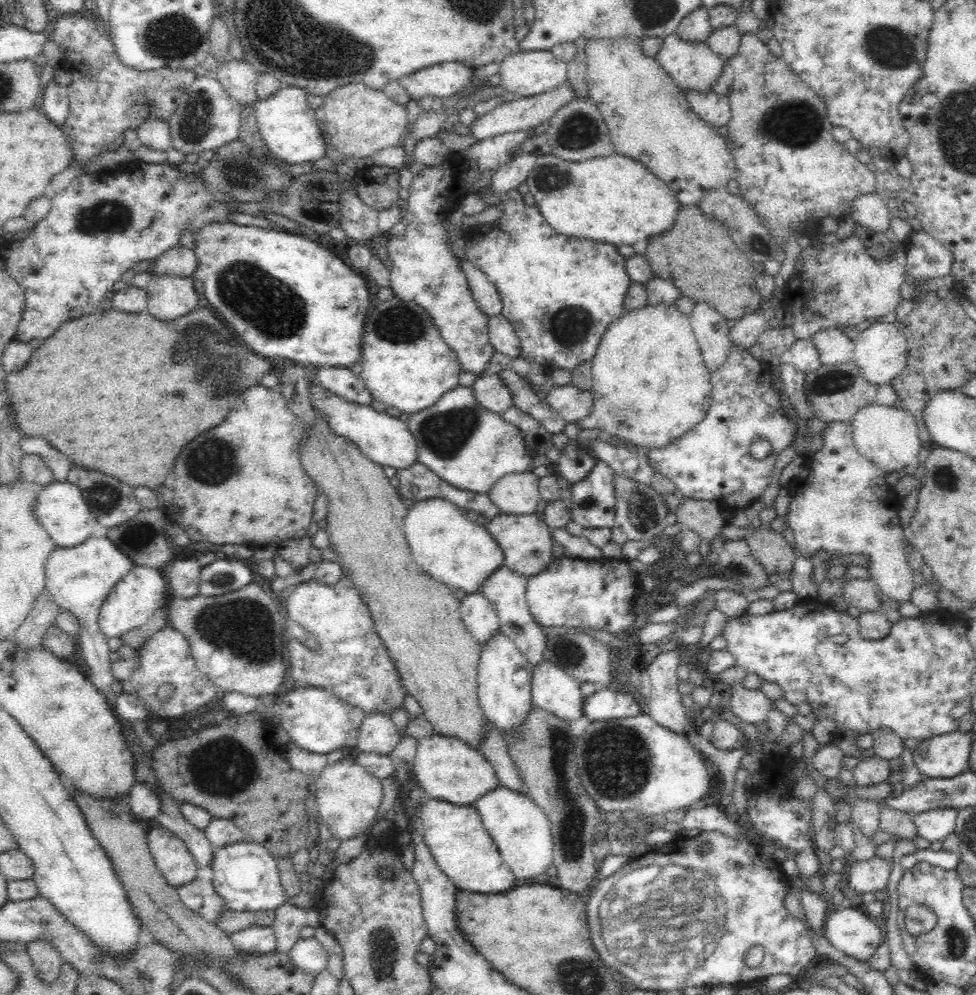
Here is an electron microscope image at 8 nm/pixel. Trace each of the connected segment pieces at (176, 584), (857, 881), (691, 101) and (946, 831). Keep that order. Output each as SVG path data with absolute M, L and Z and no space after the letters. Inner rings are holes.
M173 558L164 569L171 597L192 598L199 595L201 570L200 563L195 559Z
M876 855L868 860L851 861L848 869L848 886L860 896L865 892L880 893L887 885L891 873L892 858L882 859Z
M711 88L706 92L684 90L685 97L692 113L700 120L722 127L728 124L732 118L732 110L727 96L714 92Z
M951 806L950 808L934 808L934 810L917 813L912 816L912 819L919 837L936 842L954 833L957 809Z

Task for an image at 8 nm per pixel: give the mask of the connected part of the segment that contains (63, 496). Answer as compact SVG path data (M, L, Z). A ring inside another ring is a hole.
M57 482L41 488L38 500L33 506L33 513L40 525L46 529L46 533L54 540L56 546L72 548L82 544L86 539L100 532L99 523L93 513L90 512L89 505L82 496L82 491L70 482Z

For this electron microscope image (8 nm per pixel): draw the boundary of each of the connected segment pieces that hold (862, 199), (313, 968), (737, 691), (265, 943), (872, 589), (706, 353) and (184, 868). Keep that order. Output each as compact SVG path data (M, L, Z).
M876 192L857 196L850 212L856 225L883 233L888 230L892 218L887 203L882 201Z
M300 938L289 951L294 967L318 975L328 969L328 955L322 944L312 938Z
M734 686L730 699L732 714L746 724L759 726L767 720L772 701L760 689L745 689Z
M252 925L229 936L240 953L262 955L272 953L276 948L276 934L271 926Z
M860 578L846 579L842 586L844 601L850 607L870 612L885 611L887 608L878 601L875 583Z
M700 302L694 306L689 318L701 355L709 372L726 362L728 350L734 345L730 339L730 326L712 305Z
M152 828L146 839L158 872L170 886L182 886L201 875L186 843L167 828Z

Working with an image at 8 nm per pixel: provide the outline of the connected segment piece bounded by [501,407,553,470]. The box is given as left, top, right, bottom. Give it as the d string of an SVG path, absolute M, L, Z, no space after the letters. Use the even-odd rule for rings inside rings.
M510 407L502 414L502 418L516 425L523 432L526 448L532 457L530 470L539 466L547 466L550 462L546 457L546 450L552 446L552 434L550 434L535 418L518 410L516 407Z

